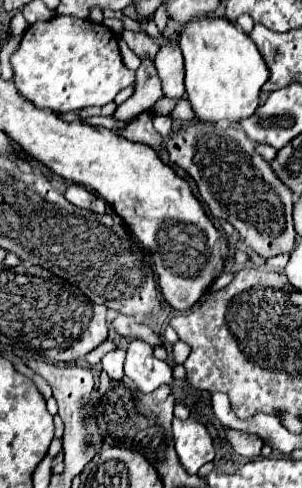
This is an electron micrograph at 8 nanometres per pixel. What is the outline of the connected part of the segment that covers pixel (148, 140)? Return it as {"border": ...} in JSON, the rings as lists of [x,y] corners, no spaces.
{"border":[[[145,111],[145,113],[137,115],[135,119],[131,119],[127,123],[127,127],[123,131],[117,131],[117,133],[127,137],[129,141],[137,141],[137,143],[151,145],[153,149],[161,149],[161,135],[155,131],[151,117],[153,117],[153,113]]]}

